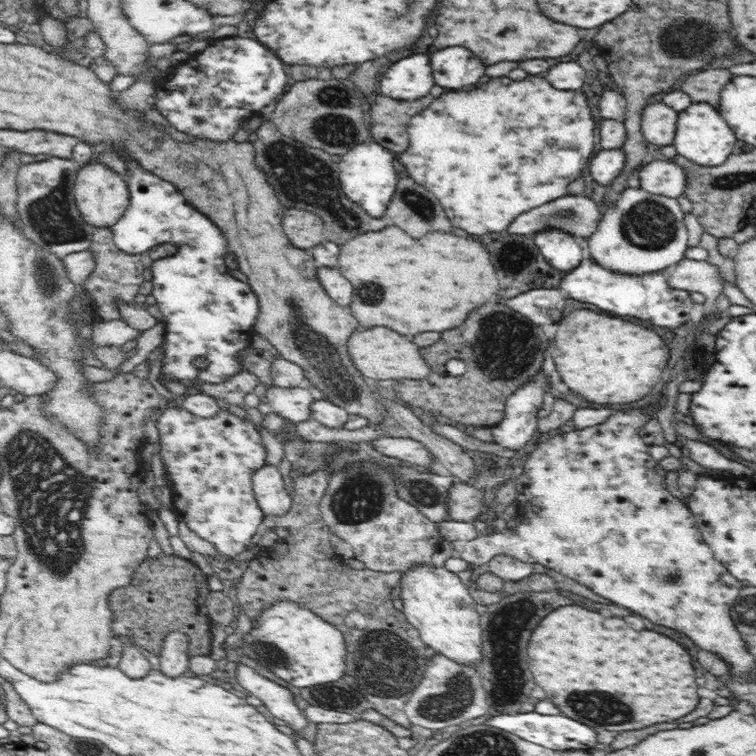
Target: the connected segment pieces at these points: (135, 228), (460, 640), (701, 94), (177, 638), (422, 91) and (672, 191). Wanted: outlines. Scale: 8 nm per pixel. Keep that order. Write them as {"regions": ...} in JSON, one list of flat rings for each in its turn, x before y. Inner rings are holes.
{"regions":[[[110,146,110,150,116,152,128,166,124,181,130,191,130,202,126,212,111,226,115,245,128,254,142,254,158,244,178,246,173,255,160,258,160,261,154,262,150,268,153,274,151,294,156,298,156,304,163,314,162,318,167,330,163,343,164,360,162,360,159,382,164,385,164,382,176,381,178,384,184,384,188,390,199,389,199,385,203,383,222,385,243,370,243,361,239,358,241,353,249,349,251,352,254,350,251,340,259,310,258,297,247,282,230,275,229,268,224,262,226,254,229,253,227,240,214,222,186,202,172,183,144,170,117,146],[198,357,208,359,208,368,200,370,192,364,194,358]],[[429,562,420,564,420,566,412,566,400,573,401,578,398,584,402,588,399,594,403,602,402,612,407,623,419,633,423,644,430,646,434,652,449,658,456,664,476,668,482,662,481,616,476,611,476,602,472,599,468,586,460,581,456,573,448,571,444,566,434,568]],[[703,68,686,76,681,90,690,94,692,102,706,102,713,107,720,106,720,92,723,86,733,78,727,68]],[[171,631,163,638,161,649,158,650,158,670,176,678,188,672,188,636,179,631]],[[412,54,392,64,380,78,380,92,396,100,418,100,434,88,430,58]],[[661,156,639,170,640,188,650,194,677,199,686,190,686,173,674,161]]]}

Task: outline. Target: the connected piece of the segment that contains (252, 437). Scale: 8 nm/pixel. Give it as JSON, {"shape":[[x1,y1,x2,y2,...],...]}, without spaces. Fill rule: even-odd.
{"shape":[[175,403,156,418,155,425,159,430,161,461,164,469,168,470,166,475,171,485,173,512,179,521,186,522,194,533,212,543,218,552,230,559,246,552,252,536,261,532,265,515,256,502,252,476,267,464,262,437,250,421,250,416,243,420,229,411,220,410,213,418,200,418,184,408,178,408]]}

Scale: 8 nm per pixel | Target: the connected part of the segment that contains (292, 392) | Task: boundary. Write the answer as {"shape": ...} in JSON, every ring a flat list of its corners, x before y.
{"shape":[[275,385,267,388,264,400,271,405,273,413,296,424,312,418,312,406,315,404,315,391,303,385,297,388,279,388]]}

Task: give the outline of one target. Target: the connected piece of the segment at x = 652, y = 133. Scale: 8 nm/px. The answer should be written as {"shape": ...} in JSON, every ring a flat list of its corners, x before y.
{"shape":[[662,102,646,105,641,114,641,131,644,139,660,147,673,144,678,113]]}

